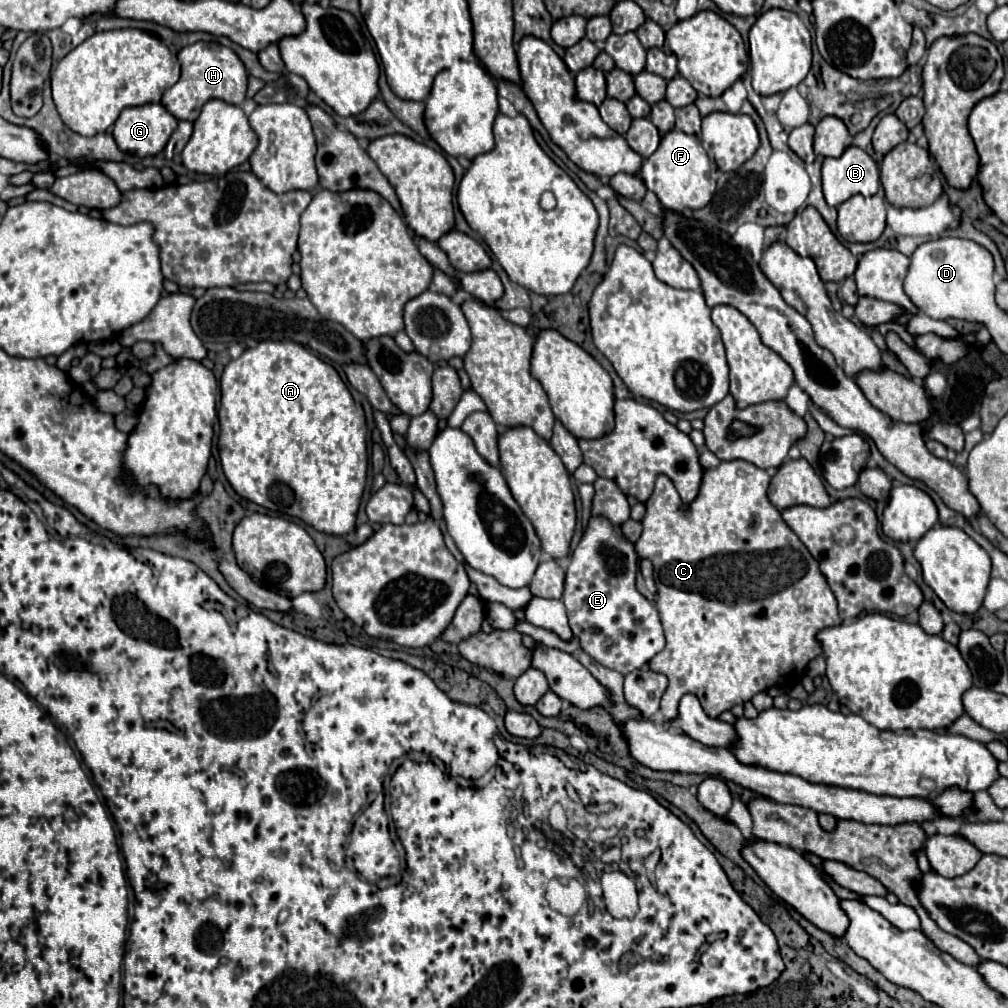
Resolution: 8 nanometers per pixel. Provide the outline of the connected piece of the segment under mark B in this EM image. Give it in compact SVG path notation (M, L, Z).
M850 146L840 158L824 160L822 184L826 202L830 206L840 206L854 194L874 196L880 188L880 174L872 156Z

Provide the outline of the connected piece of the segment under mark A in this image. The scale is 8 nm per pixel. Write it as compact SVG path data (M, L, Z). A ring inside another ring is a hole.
M264 340L224 368L220 378L220 438L222 470L242 498L272 512L300 518L318 532L346 536L356 528L366 470L368 428L363 408L355 403L336 368L302 344Z

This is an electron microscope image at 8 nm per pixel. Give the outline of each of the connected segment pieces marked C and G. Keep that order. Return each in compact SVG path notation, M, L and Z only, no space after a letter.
M730 460L730 462L720 462L718 468L704 470L698 496L688 506L684 506L684 502L680 500L678 490L674 488L674 484L672 484L672 480L668 476L660 476L656 480L654 494L646 502L646 516L642 520L644 530L642 530L642 536L636 542L636 552L638 552L640 558L648 558L654 564L654 580L656 580L656 586L658 586L656 608L660 612L660 620L662 620L662 626L664 626L666 646L664 646L662 652L658 652L648 662L648 666L650 666L650 670L664 674L668 678L668 682L670 682L666 692L664 692L662 704L660 704L660 712L664 714L666 722L670 722L670 720L674 720L678 716L678 702L680 702L680 698L684 694L694 694L700 700L704 712L710 718L718 718L722 712L730 710L732 706L748 702L758 692L766 692L772 686L788 688L788 686L796 684L800 680L800 676L804 676L808 662L822 654L822 646L820 646L820 642L816 638L818 632L828 628L828 626L838 626L840 624L836 598L834 598L824 574L820 572L818 560L808 552L808 548L802 544L802 540L788 528L788 524L782 520L780 510L776 510L770 504L770 500L766 496L768 484L770 484L770 476L768 476L766 470L760 470L758 466L754 466L754 464L746 462L746 460Z
M144 104L122 110L114 124L114 140L122 152L146 158L164 150L178 120L162 104Z

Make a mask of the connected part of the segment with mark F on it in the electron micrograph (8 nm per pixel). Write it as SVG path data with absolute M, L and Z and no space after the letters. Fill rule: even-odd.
M670 130L660 140L660 150L646 158L640 176L650 192L654 192L664 208L670 210L684 210L684 208L704 208L714 197L716 181L711 179L712 161L696 136L684 134L680 130Z

